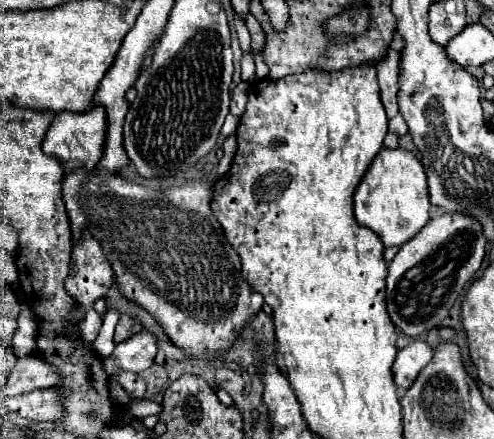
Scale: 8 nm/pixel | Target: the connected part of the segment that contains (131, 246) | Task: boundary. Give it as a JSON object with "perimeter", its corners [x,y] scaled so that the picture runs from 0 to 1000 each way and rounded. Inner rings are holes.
{"perimeter":[[[152,385],[128,408],[128,453],[148,544],[160,549],[164,526],[180,522],[180,531],[204,554],[209,576],[229,608],[241,667],[302,708],[326,736],[342,777],[370,795],[383,818],[447,818],[447,809],[472,790],[500,731],[508,731],[532,695],[532,672],[520,663],[512,667],[488,631],[488,590],[472,563],[464,563],[451,517],[423,476],[427,421],[431,412],[391,408],[366,426],[314,435],[213,385]],[[391,617],[403,617],[399,654]]]}

